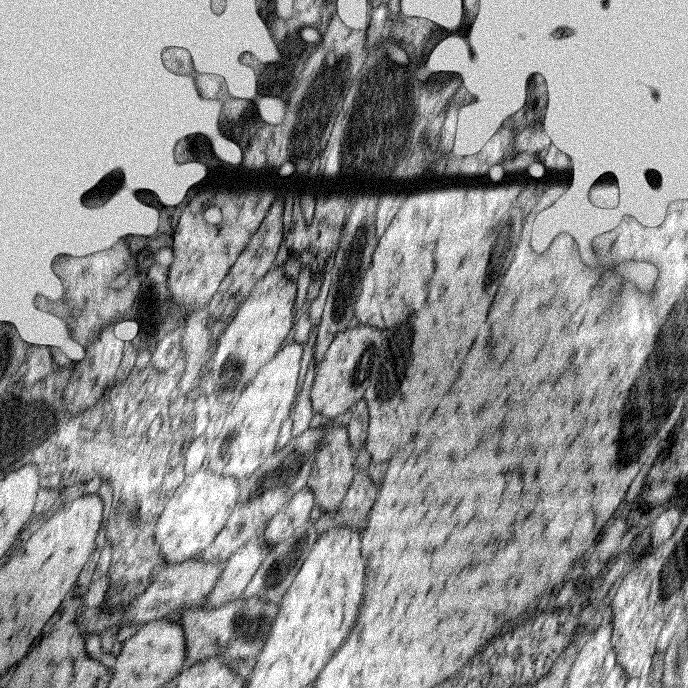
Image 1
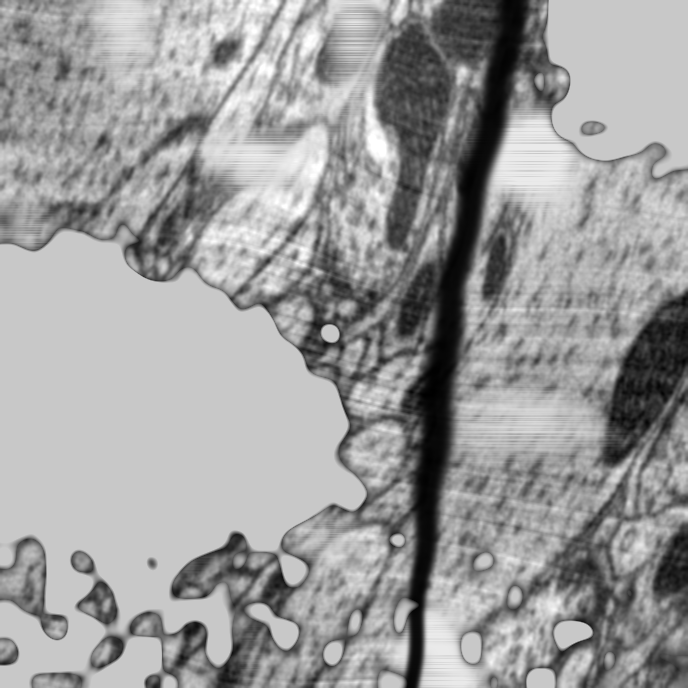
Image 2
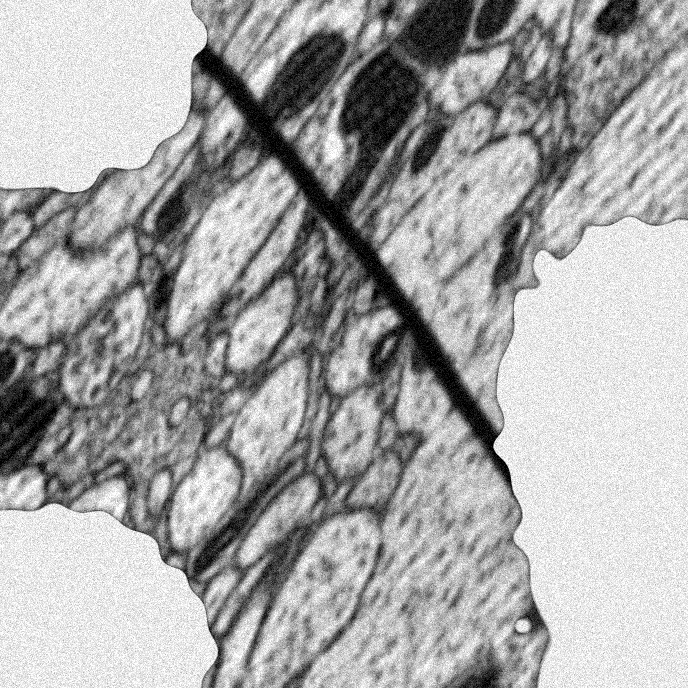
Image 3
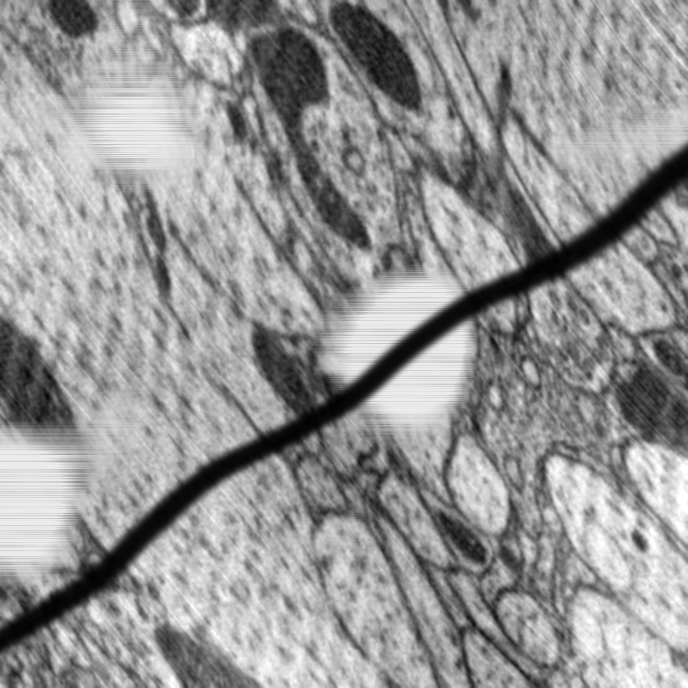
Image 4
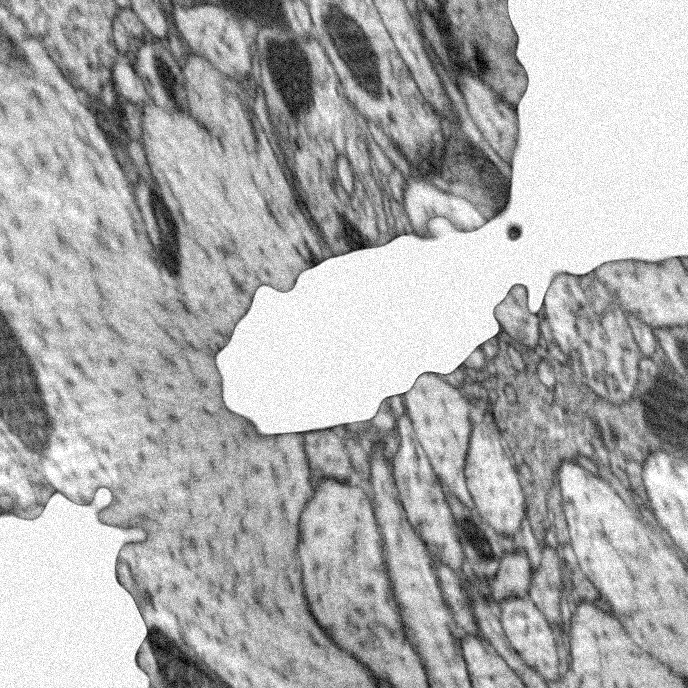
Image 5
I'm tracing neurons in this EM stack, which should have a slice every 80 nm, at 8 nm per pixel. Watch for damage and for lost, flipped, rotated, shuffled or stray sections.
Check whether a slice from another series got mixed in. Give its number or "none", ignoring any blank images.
none

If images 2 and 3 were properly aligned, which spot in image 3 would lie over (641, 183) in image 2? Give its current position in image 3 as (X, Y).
(655, 199)

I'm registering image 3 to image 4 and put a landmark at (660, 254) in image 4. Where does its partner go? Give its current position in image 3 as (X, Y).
(11, 255)

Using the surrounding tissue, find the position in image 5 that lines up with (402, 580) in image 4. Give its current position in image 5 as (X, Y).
(399, 577)

